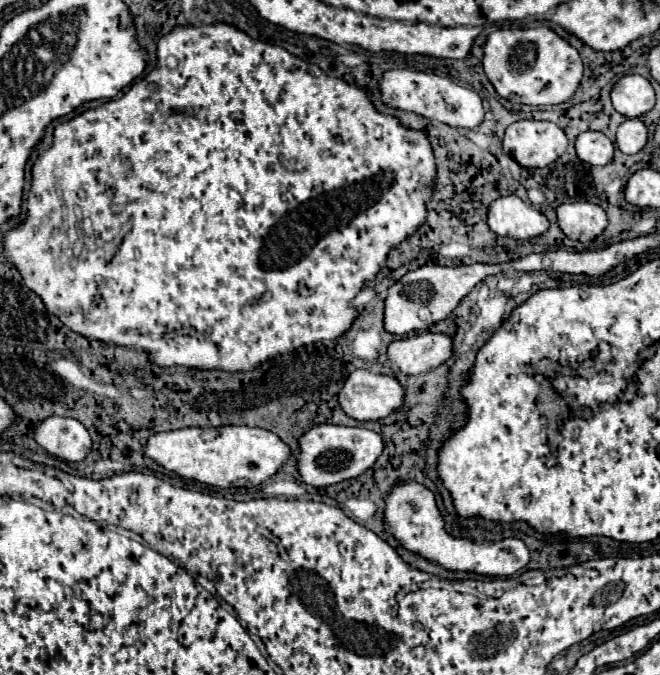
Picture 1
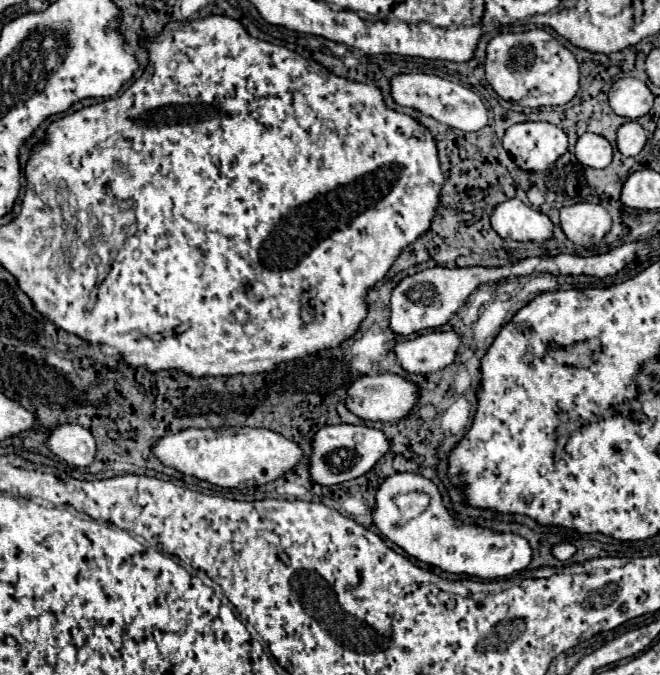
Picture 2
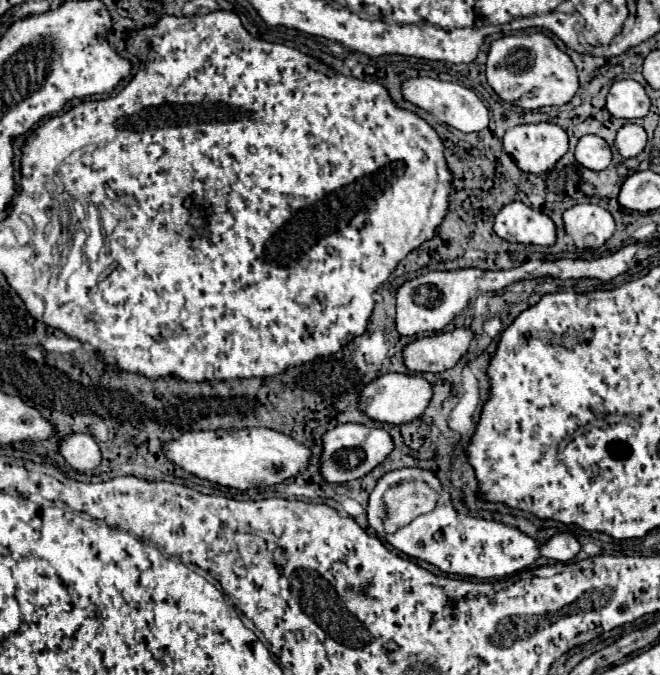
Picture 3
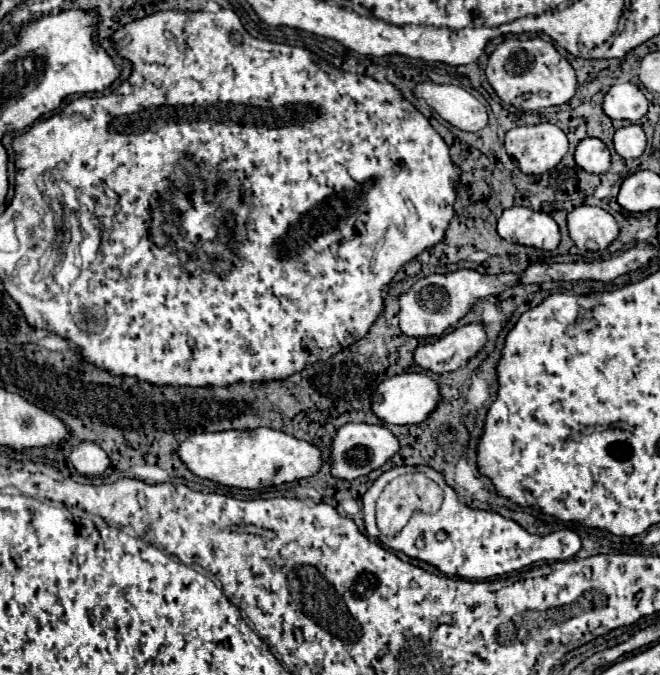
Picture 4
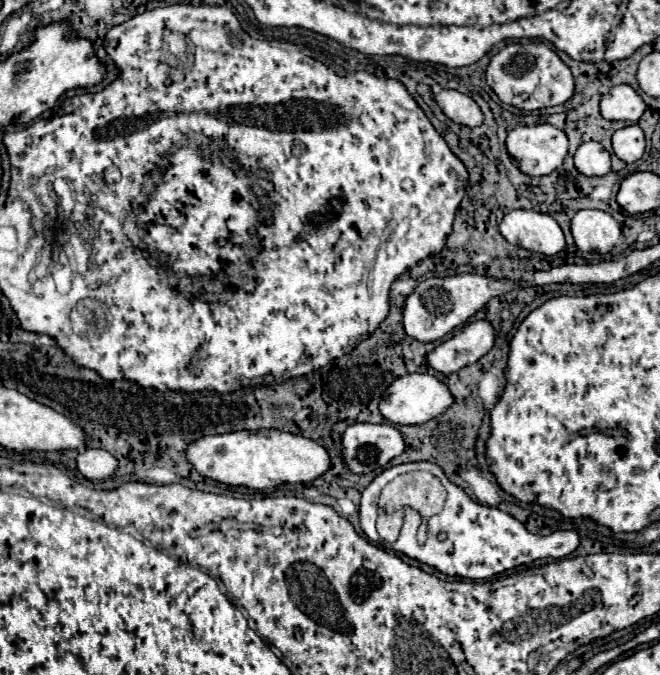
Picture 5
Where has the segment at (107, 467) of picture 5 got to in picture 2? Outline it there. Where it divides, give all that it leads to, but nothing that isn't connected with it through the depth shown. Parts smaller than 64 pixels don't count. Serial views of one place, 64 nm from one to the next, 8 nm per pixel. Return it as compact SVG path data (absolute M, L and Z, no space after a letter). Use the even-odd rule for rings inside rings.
M58 424L50 430L46 446L72 466L88 466L94 460L94 436L80 424Z

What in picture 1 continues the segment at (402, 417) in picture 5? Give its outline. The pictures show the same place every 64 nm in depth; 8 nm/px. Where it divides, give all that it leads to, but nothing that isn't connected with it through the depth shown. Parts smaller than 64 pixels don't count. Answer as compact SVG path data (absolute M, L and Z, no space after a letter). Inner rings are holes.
M354 370L338 392L340 408L354 420L380 420L402 406L404 390L392 376Z

